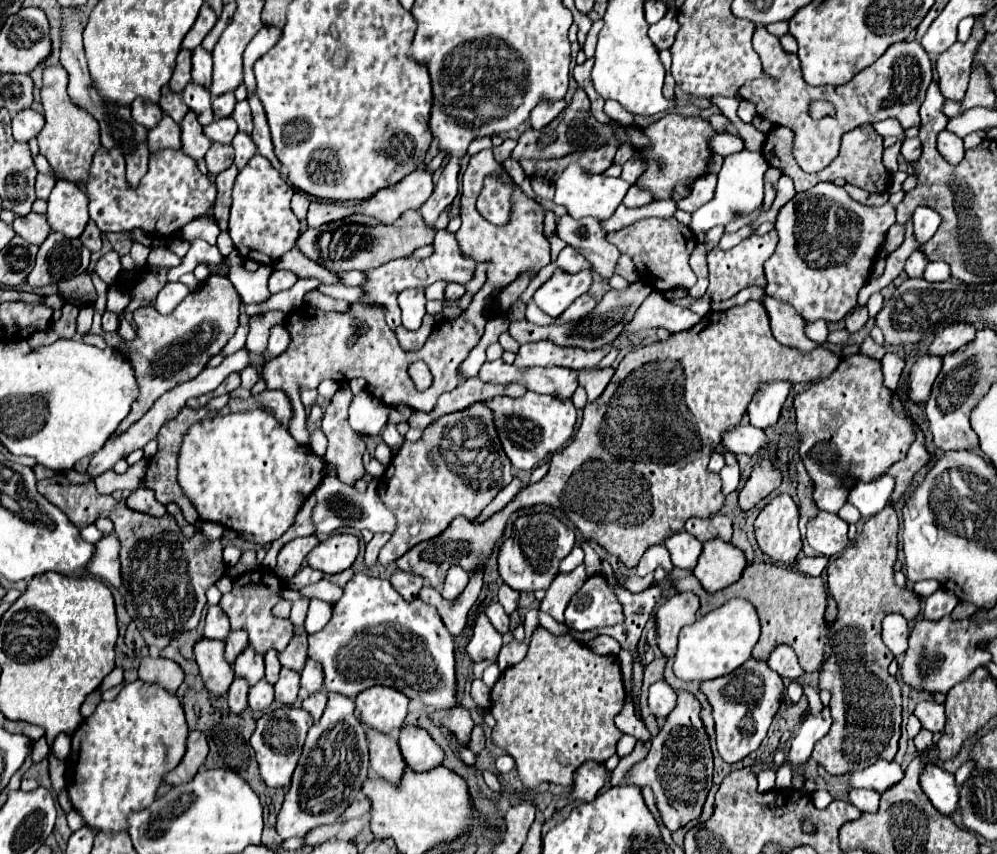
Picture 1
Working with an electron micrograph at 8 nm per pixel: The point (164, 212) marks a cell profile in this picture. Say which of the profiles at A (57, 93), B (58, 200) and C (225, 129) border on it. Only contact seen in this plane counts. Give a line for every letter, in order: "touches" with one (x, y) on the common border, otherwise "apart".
A: touches (91, 167)
B: touches (88, 203)
C: apart

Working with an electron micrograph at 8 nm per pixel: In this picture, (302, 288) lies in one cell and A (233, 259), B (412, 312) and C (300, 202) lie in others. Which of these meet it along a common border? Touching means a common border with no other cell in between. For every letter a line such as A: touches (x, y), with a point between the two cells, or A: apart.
A: touches (260, 303)
B: apart
C: apart

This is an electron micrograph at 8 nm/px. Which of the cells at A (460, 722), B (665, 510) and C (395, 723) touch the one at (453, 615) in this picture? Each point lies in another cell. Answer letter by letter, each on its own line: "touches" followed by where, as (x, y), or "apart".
A: apart
B: touches (432, 586)
C: apart

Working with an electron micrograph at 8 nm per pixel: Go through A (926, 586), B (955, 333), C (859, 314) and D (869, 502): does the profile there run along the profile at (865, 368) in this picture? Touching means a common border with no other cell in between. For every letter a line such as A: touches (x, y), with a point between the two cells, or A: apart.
A: apart
B: apart
C: apart
D: touches (871, 480)

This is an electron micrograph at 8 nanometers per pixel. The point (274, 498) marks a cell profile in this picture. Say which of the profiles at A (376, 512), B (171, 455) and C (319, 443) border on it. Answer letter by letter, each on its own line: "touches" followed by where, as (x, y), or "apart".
A: touches (319, 483)
B: touches (177, 467)
C: touches (314, 453)

